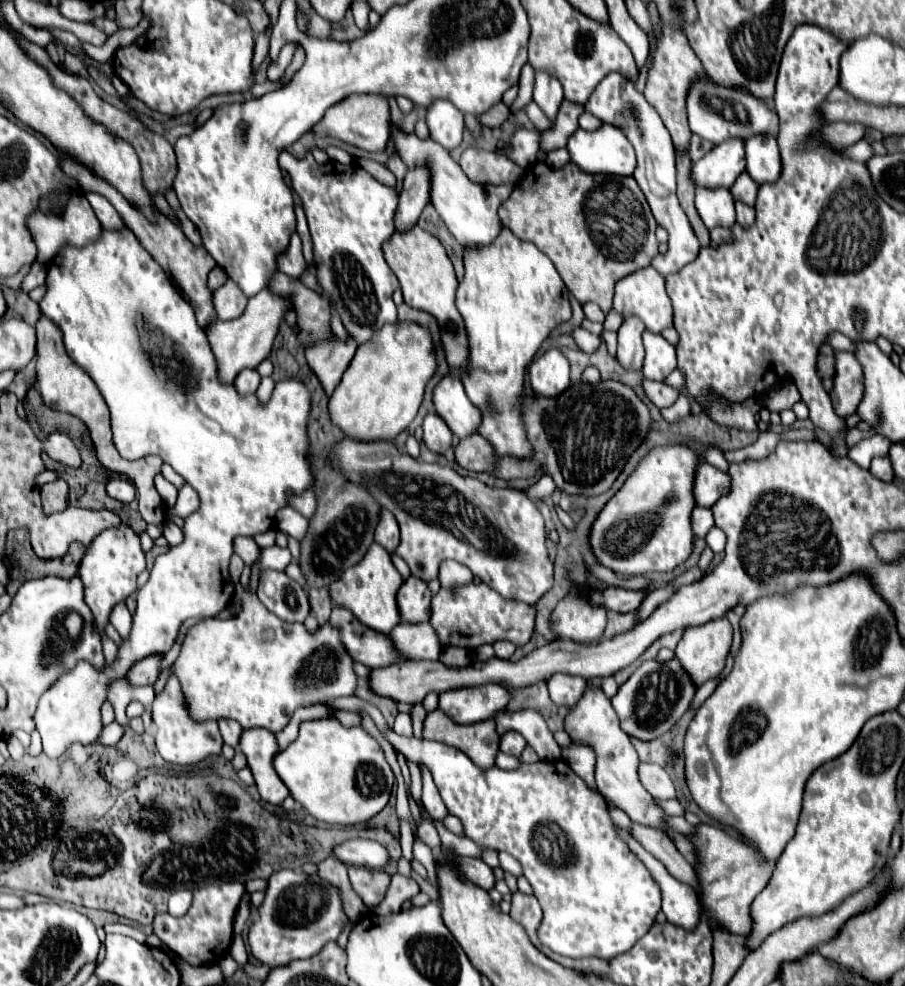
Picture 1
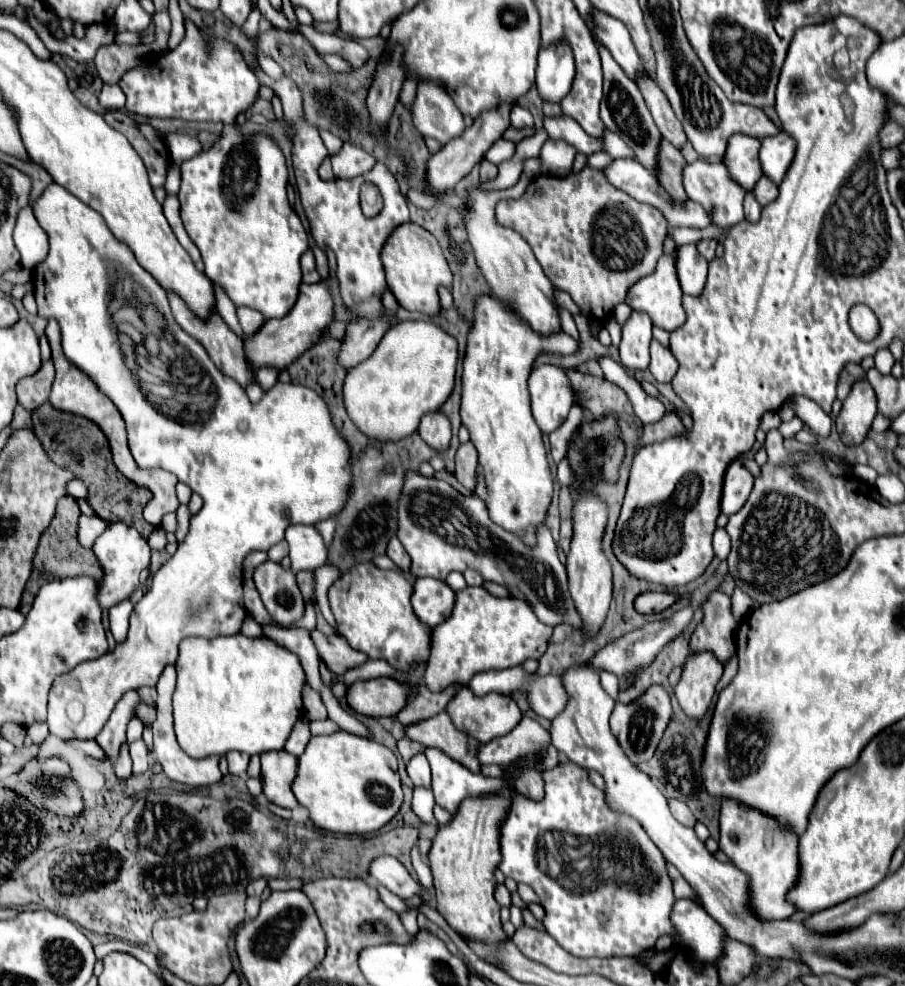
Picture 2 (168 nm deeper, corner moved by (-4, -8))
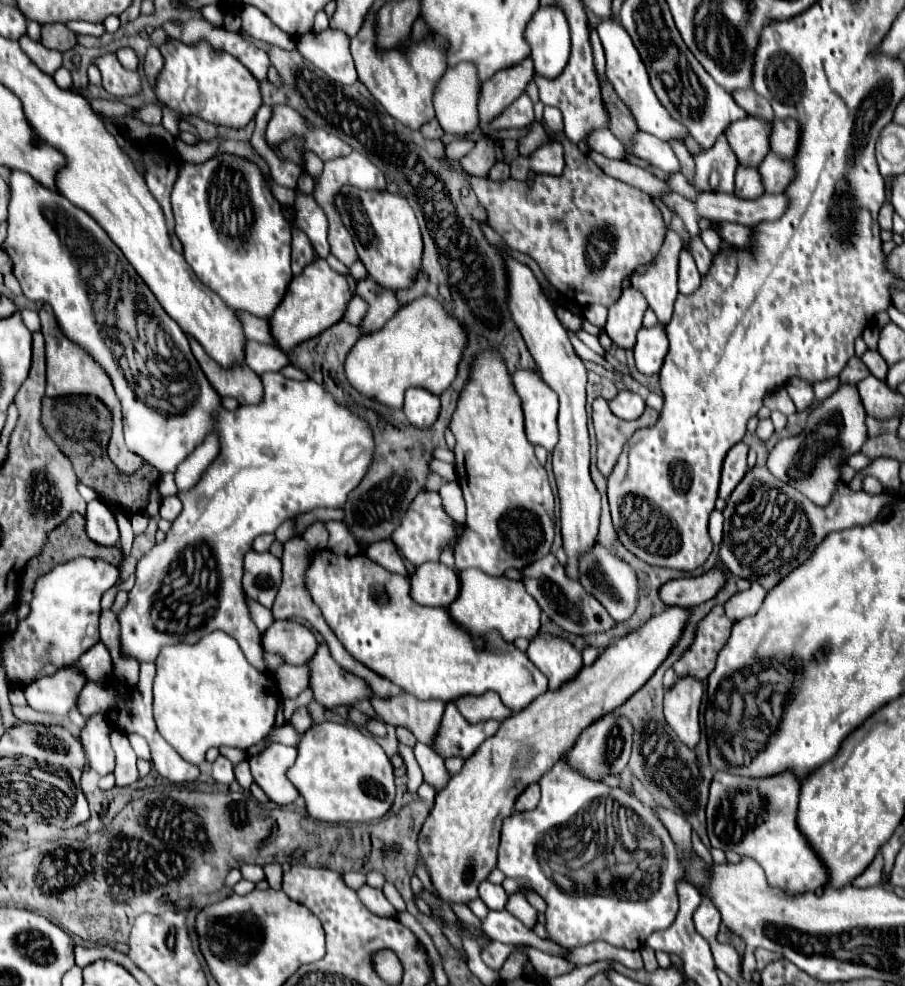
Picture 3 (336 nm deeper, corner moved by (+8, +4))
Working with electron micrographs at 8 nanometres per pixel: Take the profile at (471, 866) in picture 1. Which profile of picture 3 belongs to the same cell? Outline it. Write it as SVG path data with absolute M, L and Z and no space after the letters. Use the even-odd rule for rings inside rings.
M483 881L479 885L479 899L491 909L491 911L501 911L505 909L507 903L507 895L505 889L501 885L493 885L489 881Z

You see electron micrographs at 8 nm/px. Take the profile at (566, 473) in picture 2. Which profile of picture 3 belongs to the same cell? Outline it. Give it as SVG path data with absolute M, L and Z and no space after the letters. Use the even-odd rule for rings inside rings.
M515 371L513 387L525 415L529 443L539 443L549 453L557 443L557 393L543 383L537 371Z

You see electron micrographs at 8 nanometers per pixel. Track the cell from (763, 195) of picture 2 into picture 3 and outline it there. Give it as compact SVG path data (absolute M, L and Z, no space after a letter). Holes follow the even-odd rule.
M769 153L763 163L759 165L763 185L767 193L781 193L789 187L789 183L795 179L797 167L795 159L781 159L777 153Z

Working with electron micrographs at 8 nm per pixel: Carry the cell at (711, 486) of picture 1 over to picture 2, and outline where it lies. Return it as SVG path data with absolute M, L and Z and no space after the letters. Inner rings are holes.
M733 461L727 471L725 471L725 479L723 479L723 491L721 491L721 513L725 515L733 515L737 513L749 493L753 489L753 475L741 465L741 461Z

